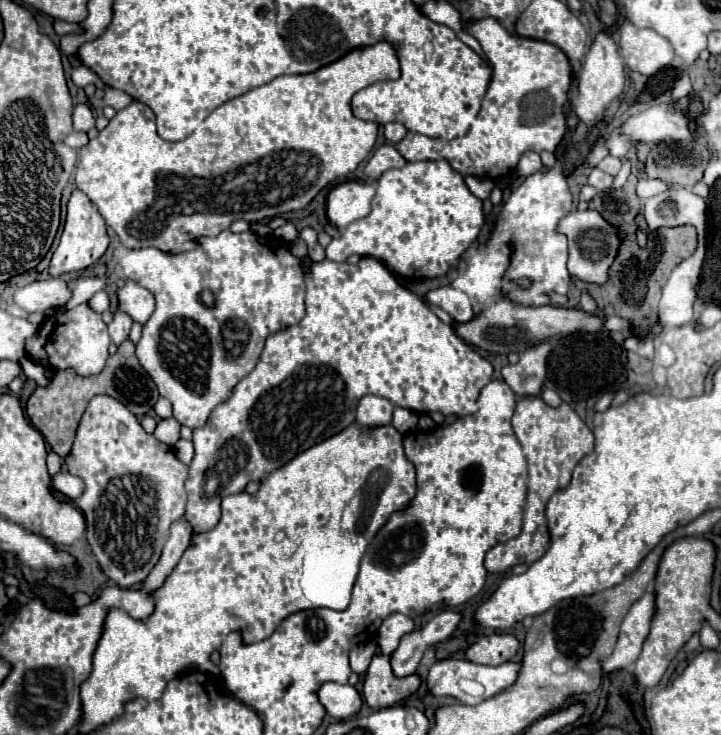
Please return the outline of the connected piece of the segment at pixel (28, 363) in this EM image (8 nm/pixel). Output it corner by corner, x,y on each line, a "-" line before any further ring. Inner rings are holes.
23,357
23,361
19,361
19,365
21,365
21,373
23,373
25,377
33,379
37,385
47,385
47,383
49,383
43,367
37,365
37,363
33,363
29,357

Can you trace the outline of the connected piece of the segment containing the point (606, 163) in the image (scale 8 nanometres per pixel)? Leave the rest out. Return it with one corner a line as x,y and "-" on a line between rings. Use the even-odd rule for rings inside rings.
607,155
599,165
597,165
601,171
605,171
605,173
609,173
609,175
617,175
619,173
619,169
621,169
621,159
617,159
617,157
611,157
611,155

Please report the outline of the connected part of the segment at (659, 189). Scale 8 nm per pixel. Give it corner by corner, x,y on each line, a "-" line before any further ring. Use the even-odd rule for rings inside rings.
641,179
637,183
637,195
641,199
647,199
647,197
653,197
653,195
659,195
667,189
667,185
663,181
657,181
657,179

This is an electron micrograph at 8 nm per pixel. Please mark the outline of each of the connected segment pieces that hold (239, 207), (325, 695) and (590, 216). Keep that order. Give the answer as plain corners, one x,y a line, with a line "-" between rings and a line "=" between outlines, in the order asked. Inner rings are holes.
377,43
373,47
365,47
365,49
355,49
351,53
347,53
345,57
341,57
339,61
325,65
321,69
317,69
315,73
307,73
307,75
281,75
241,97
235,97
227,103
223,103
221,107
217,107
187,139
171,143
171,141
163,141
157,135
155,129
155,113
141,101
133,101
129,107
117,111
117,115
109,121
109,125
95,137
91,139
85,147
79,149
79,165
77,165
77,187
99,207
99,213
105,217
107,225
113,227
113,231
119,235
121,243
129,249
135,247
157,247
161,251
185,251
187,249
187,235
189,237
215,237
221,231
229,229
229,225
237,219
243,219
247,223
253,221
267,221
273,219
275,215
281,213
289,213
295,209
303,209
305,205
311,203
311,199
323,189
327,187
331,181
335,181
337,177
345,177
349,173
353,173
357,169
357,165
371,153
375,139
377,139
377,125
371,121
361,121
351,113
351,97
359,91
369,87
375,81
389,81
389,79
397,79
401,75
399,71
399,59
393,51
393,47
389,43
=
325,683
319,689
319,701
325,705
325,709
331,717
349,719
361,711
363,695
353,685
=
573,211
567,217
561,219
559,231
567,235
569,239
569,273
579,277
587,283
605,283
607,281
607,269
611,267
617,249
619,249
619,235
613,225
609,225
597,211

